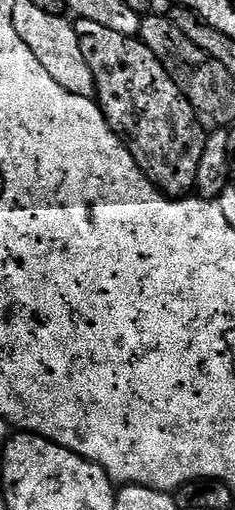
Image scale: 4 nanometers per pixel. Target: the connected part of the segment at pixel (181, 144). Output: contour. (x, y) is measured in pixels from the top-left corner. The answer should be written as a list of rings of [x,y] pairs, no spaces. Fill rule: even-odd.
[[[78,18],[74,22],[74,31],[80,40],[80,52],[84,52],[88,68],[92,68],[98,107],[119,140],[126,145],[138,167],[142,169],[142,175],[169,197],[187,197],[198,185],[200,156],[204,156],[207,136],[207,131],[192,104],[188,104],[180,88],[176,88],[172,76],[168,76],[160,60],[143,44],[141,38],[129,38],[120,32],[112,32],[112,28],[104,28],[104,24],[96,24],[96,20],[87,18]]]

